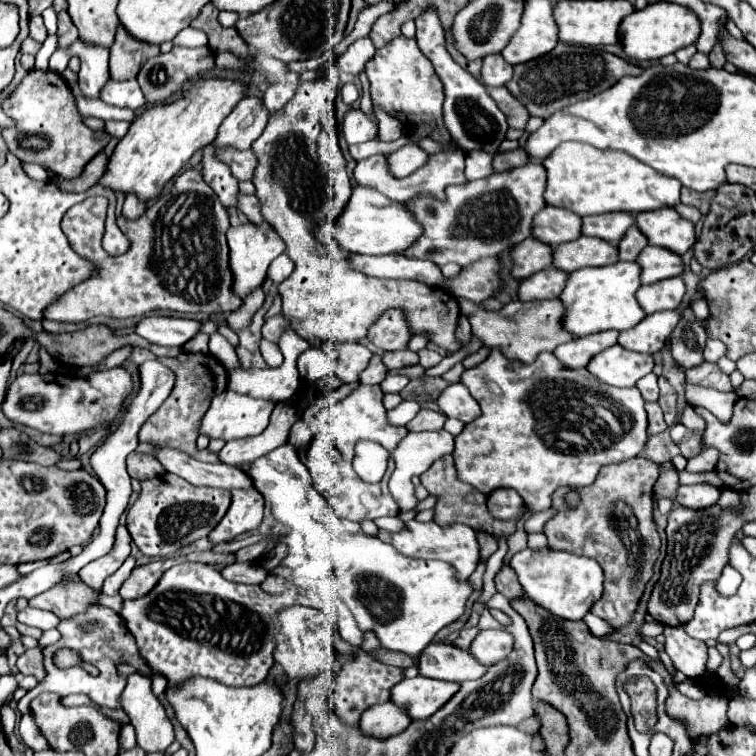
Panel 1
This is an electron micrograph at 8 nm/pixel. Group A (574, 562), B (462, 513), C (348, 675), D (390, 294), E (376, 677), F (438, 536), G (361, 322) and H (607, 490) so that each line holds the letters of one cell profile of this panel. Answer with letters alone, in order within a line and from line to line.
A
B
C E
D G
F
H

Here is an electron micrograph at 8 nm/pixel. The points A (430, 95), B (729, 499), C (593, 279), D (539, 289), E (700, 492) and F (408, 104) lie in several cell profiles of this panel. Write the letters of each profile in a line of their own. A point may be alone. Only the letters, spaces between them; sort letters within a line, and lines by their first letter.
A F
B
C
D
E

